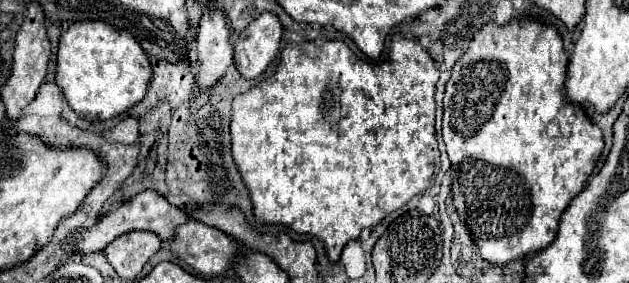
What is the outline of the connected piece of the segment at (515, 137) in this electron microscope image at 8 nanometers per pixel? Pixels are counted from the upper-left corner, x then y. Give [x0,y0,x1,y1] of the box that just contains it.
[442,17,604,265]

